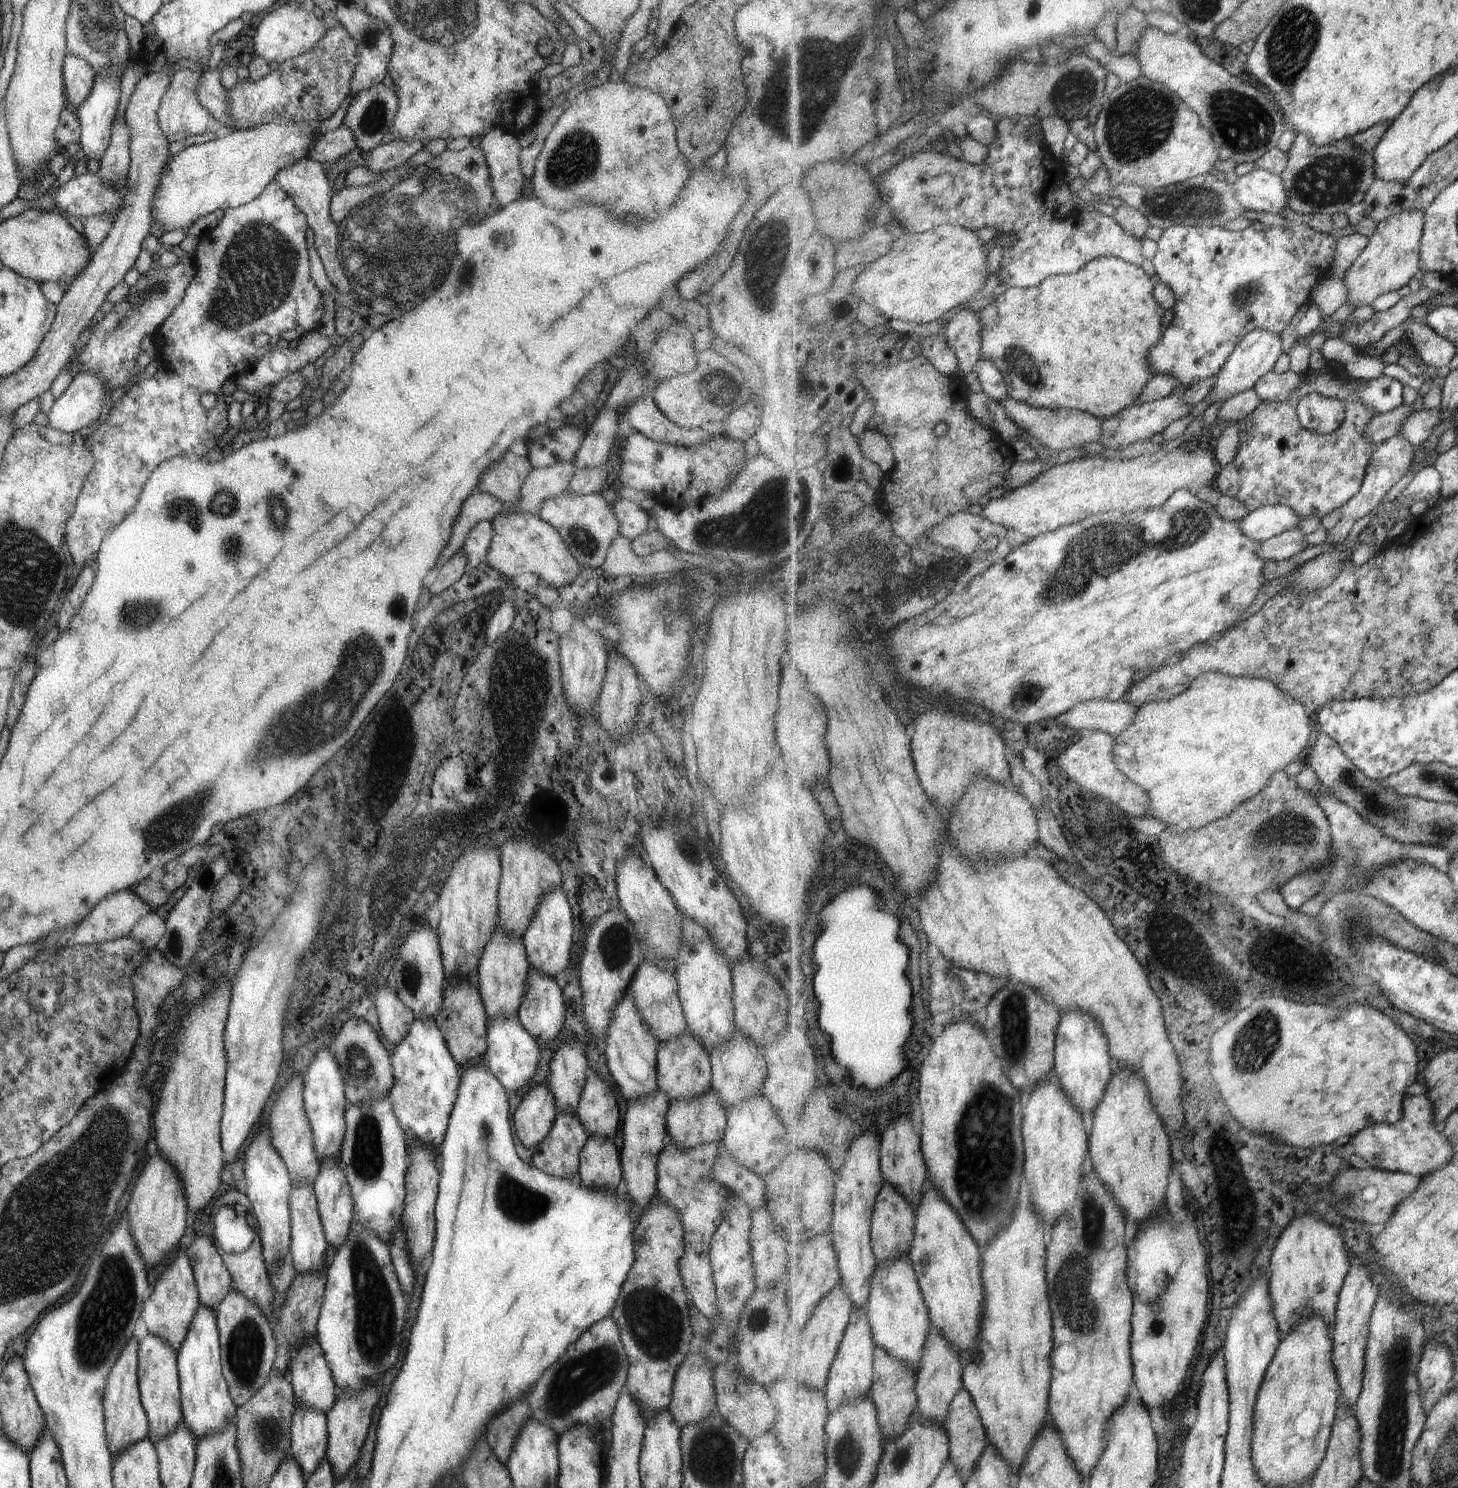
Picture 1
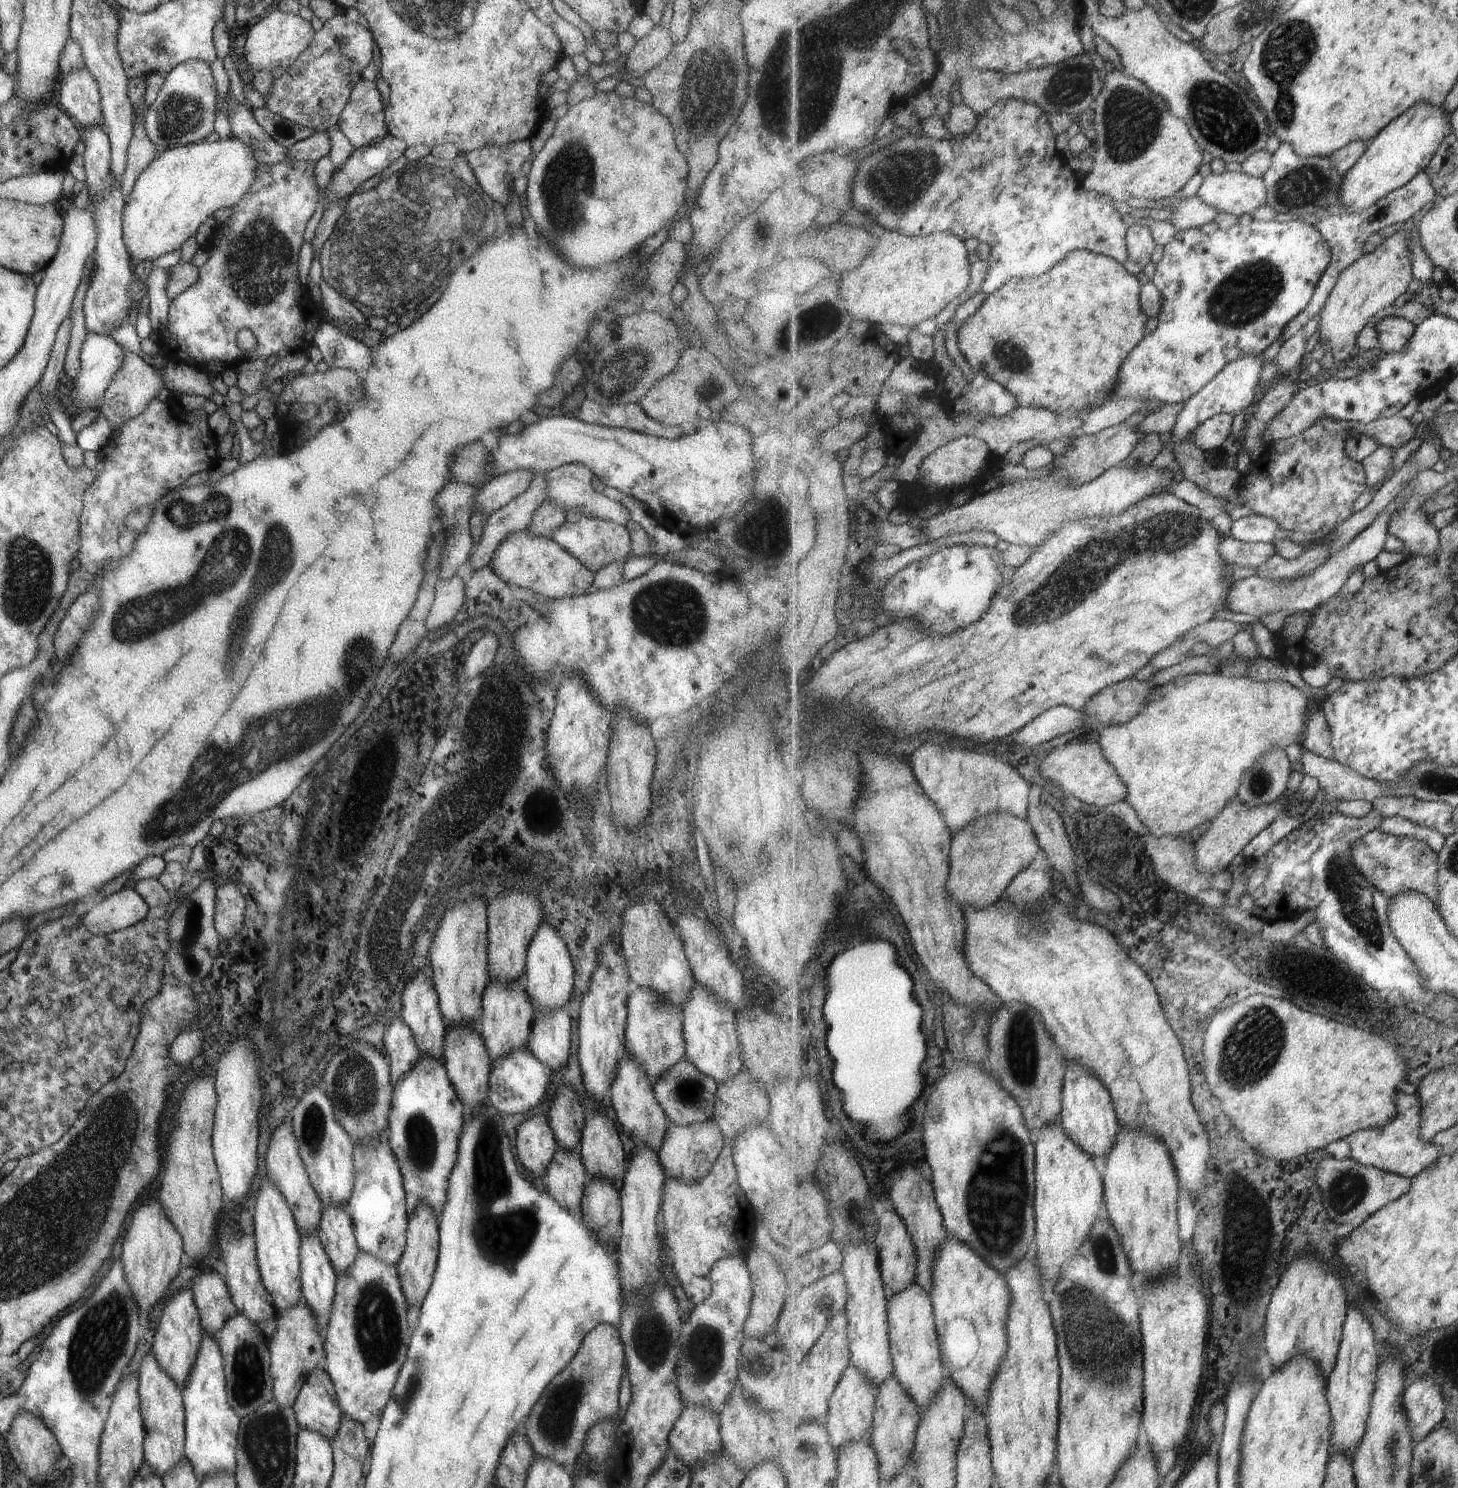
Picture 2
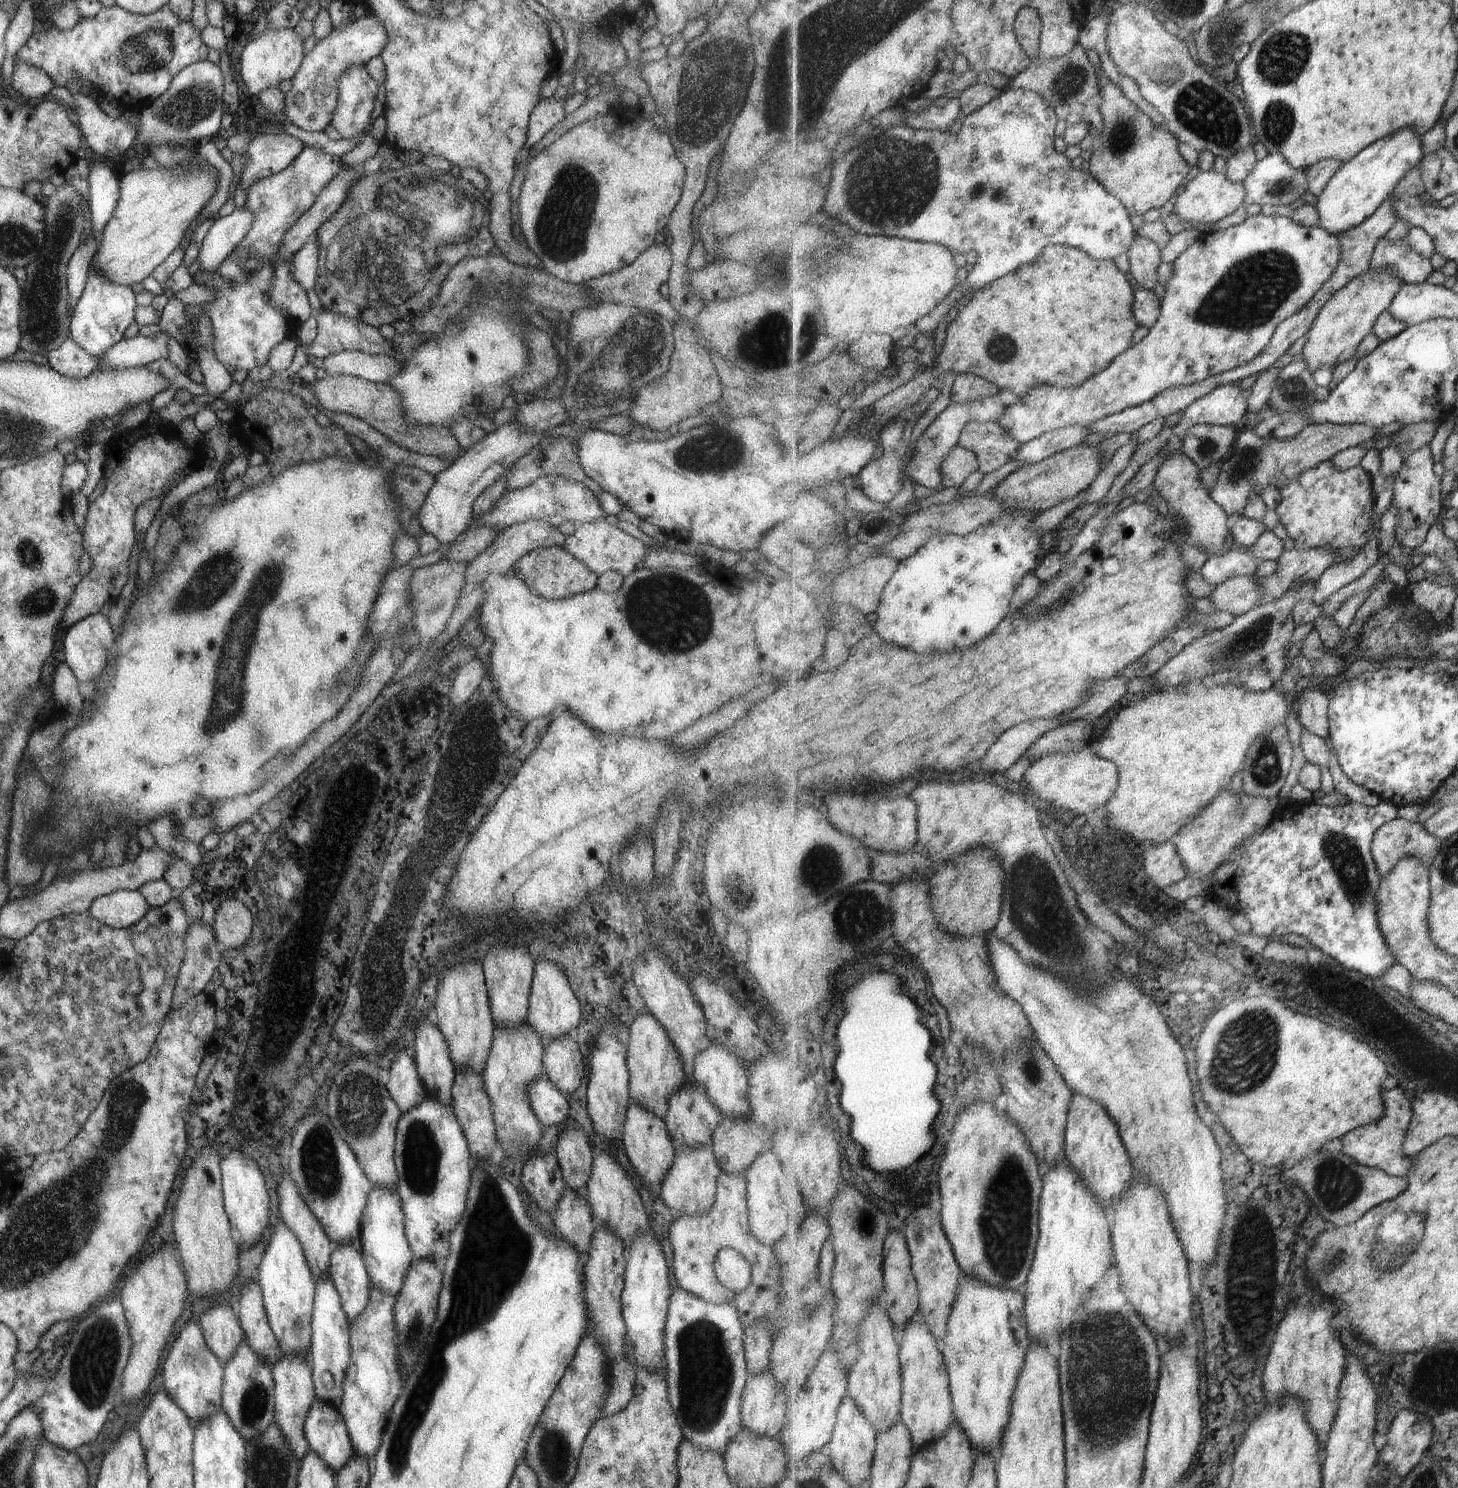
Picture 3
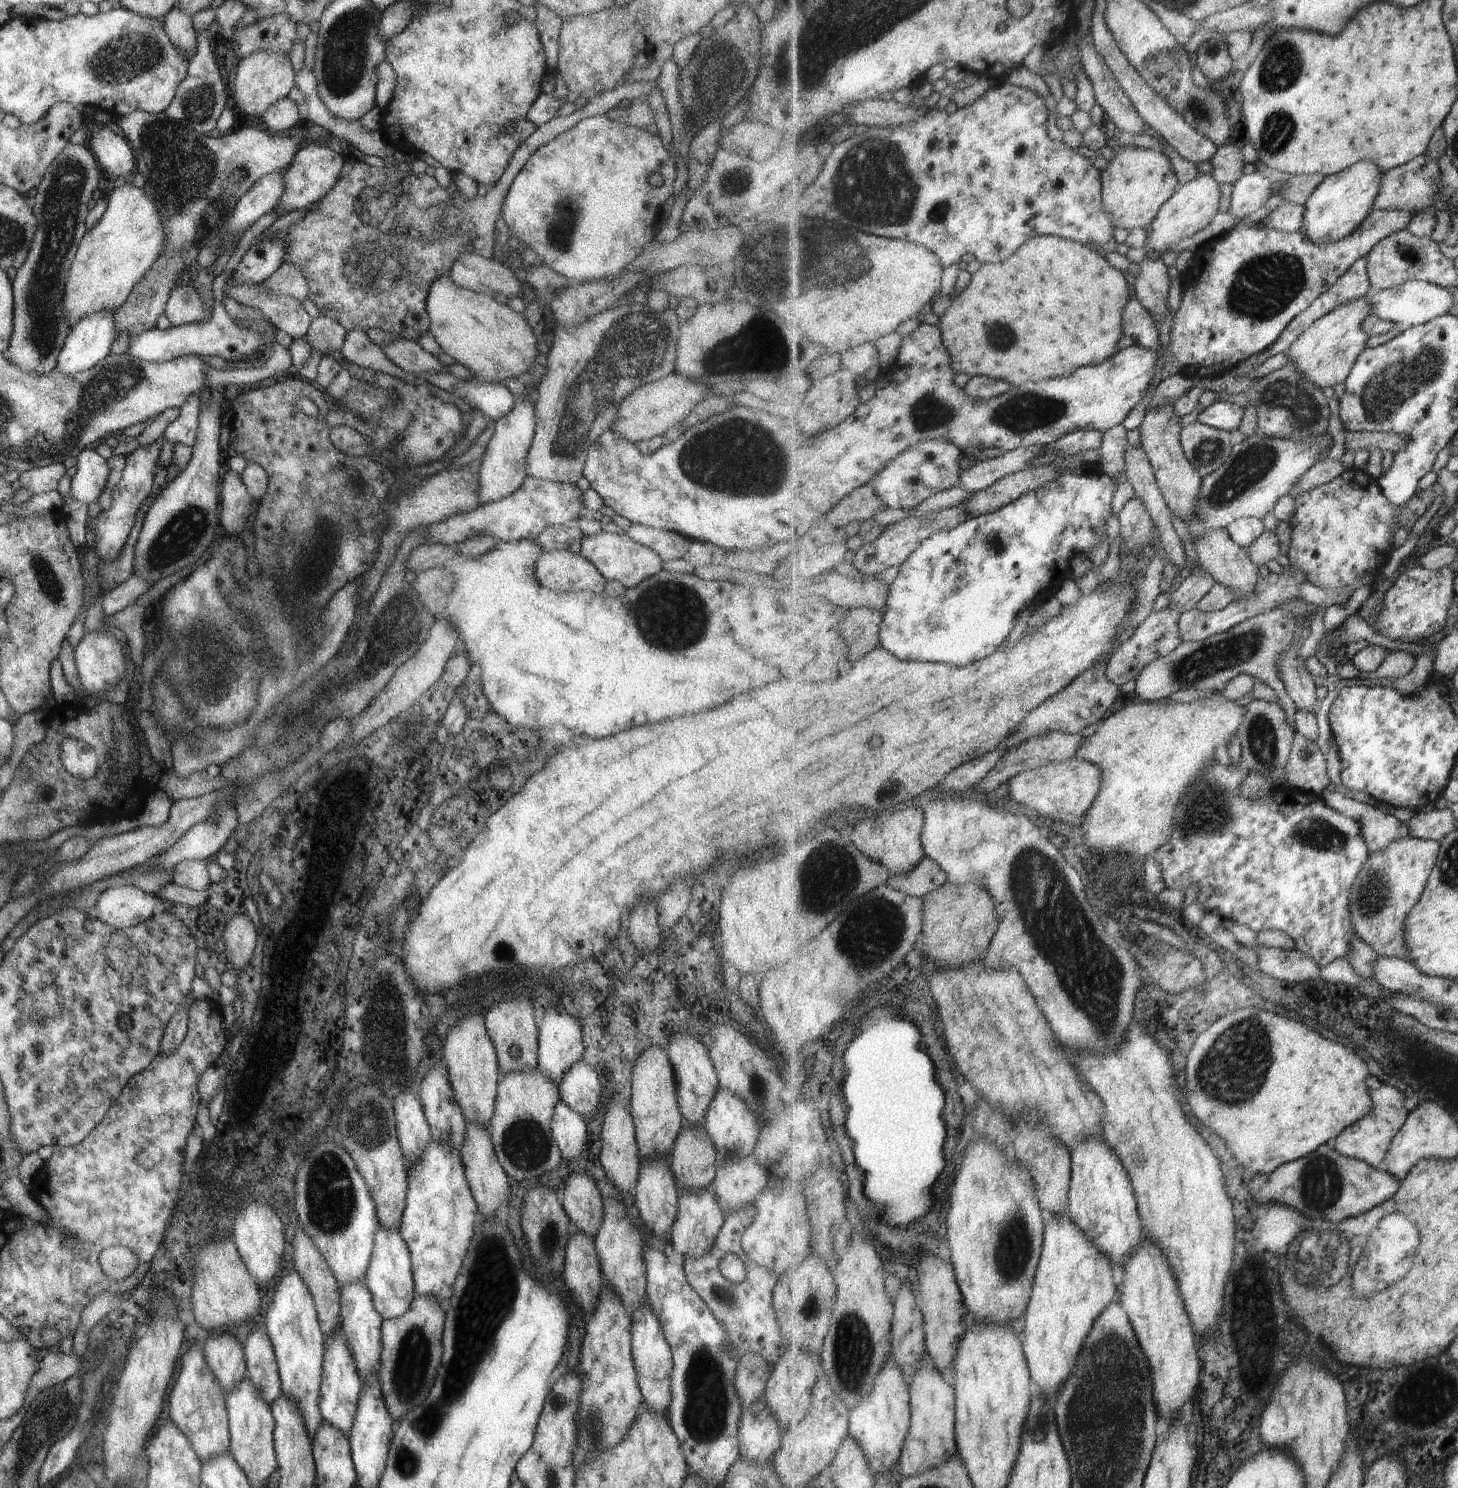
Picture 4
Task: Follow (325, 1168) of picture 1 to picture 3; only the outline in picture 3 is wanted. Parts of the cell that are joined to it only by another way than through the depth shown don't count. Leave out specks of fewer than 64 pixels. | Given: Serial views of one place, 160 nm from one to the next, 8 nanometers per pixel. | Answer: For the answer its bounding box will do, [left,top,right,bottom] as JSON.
[327,1240,370,1323]

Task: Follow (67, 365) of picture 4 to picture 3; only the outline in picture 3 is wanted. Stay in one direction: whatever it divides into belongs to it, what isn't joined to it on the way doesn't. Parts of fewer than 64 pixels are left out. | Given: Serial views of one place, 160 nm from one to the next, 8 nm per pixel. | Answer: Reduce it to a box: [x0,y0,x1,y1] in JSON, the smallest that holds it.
[69,264,136,357]

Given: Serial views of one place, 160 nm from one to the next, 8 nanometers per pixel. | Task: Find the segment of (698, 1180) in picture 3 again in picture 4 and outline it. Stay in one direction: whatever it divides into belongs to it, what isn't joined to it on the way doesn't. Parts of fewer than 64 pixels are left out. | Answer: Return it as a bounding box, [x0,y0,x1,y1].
[670,1187,724,1260]

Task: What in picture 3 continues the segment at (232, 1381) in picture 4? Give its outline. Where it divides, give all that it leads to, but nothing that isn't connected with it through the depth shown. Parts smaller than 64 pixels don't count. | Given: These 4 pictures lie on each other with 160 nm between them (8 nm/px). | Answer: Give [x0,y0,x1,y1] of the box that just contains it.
[199,1304,243,1364]

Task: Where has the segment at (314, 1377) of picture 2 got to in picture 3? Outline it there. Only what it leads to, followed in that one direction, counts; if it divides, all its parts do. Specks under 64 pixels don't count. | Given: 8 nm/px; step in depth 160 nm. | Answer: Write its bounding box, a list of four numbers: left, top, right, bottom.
[302,1400,354,1472]

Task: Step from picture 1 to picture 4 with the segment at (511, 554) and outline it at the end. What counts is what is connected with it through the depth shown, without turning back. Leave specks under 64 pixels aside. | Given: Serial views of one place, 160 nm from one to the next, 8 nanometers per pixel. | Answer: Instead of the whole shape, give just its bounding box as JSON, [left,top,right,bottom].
[534,549,606,594]

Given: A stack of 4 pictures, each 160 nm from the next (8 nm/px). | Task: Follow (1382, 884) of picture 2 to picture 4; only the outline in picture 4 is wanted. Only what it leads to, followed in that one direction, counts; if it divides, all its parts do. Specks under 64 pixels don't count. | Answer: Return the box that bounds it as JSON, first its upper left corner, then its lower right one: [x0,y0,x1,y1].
[1321,790,1413,852]

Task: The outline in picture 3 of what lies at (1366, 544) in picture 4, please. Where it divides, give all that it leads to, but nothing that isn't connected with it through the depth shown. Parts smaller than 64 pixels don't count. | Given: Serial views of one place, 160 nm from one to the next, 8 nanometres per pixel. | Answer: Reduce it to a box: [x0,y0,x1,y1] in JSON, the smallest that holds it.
[1276,461,1376,565]

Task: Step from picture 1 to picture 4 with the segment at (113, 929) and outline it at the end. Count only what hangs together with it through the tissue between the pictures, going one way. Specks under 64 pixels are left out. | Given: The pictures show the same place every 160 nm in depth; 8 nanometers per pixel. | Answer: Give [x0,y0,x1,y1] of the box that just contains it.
[91,887,155,929]

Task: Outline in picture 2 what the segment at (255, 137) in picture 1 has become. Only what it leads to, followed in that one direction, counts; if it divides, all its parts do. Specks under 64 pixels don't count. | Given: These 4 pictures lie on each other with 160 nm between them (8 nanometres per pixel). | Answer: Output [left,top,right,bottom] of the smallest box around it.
[121,139,259,263]

